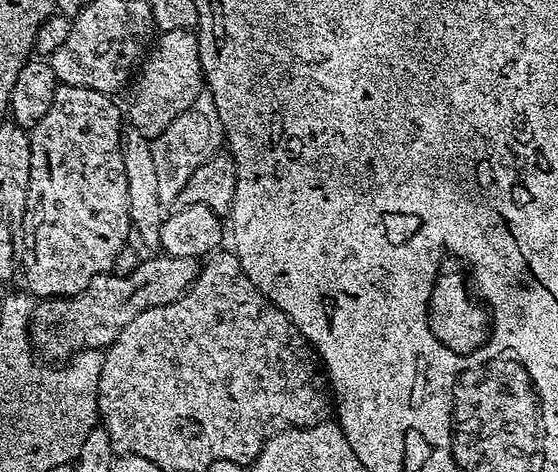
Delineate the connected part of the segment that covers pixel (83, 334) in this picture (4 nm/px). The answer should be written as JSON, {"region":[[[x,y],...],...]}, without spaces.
{"region":[[[149,256],[146,262],[145,259],[138,261],[136,268],[129,274],[110,272],[95,276],[95,280],[91,280],[91,284],[87,284],[87,288],[81,294],[70,298],[51,298],[38,301],[33,307],[33,316],[29,320],[29,341],[34,351],[42,359],[50,358],[50,360],[45,360],[53,364],[64,363],[80,354],[82,350],[104,351],[117,339],[122,328],[131,324],[131,320],[135,320],[135,316],[139,316],[139,312],[147,312],[147,308],[159,308],[163,304],[175,304],[175,300],[183,297],[197,279],[202,263],[196,258],[187,256],[153,257],[157,256]]]}

